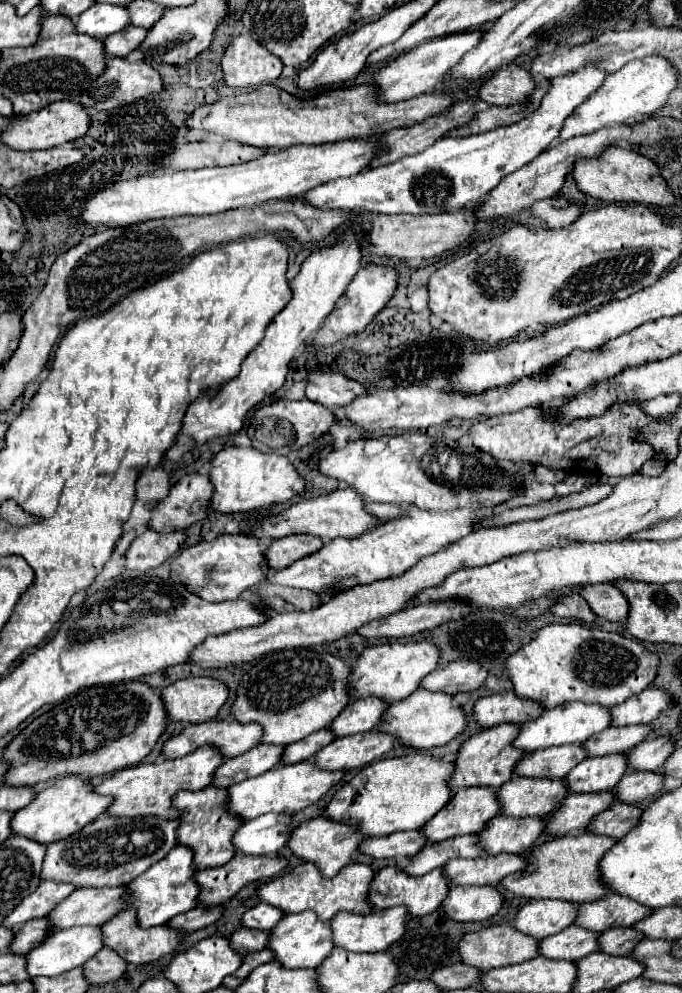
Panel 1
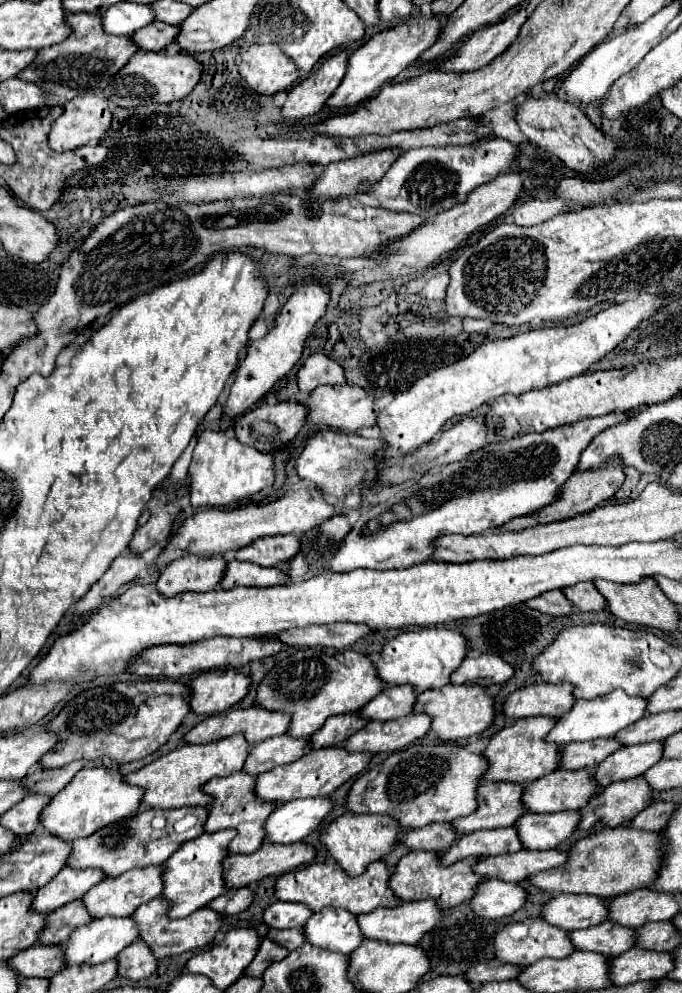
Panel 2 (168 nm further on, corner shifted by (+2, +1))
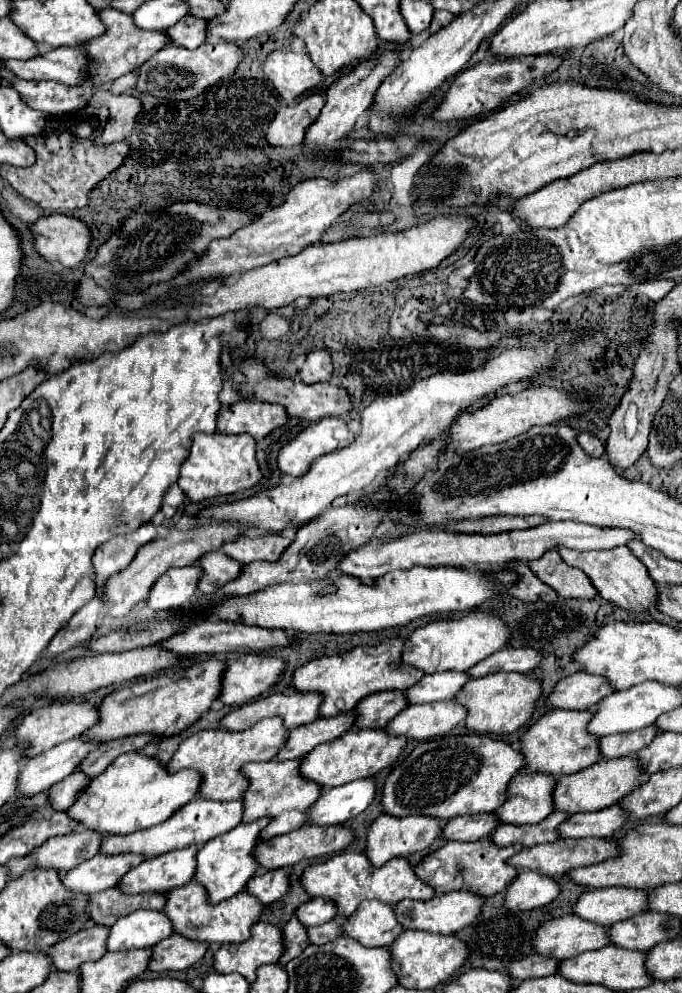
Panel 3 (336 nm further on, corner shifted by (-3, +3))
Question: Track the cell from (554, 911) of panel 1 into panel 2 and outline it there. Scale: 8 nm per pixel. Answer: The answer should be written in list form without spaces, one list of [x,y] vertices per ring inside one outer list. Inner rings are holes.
[[[562,893],[552,897],[540,911],[540,919],[550,921],[550,925],[564,929],[564,931],[576,931],[584,927],[598,925],[606,921],[606,905],[600,897],[592,895],[572,895]]]

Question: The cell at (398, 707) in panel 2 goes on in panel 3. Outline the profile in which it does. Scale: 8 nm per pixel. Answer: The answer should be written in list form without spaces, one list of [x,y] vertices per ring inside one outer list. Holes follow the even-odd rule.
[[[445,671],[445,673],[425,675],[417,685],[405,691],[407,701],[409,703],[433,703],[433,701],[453,699],[469,679],[471,679],[469,673],[463,673],[463,671],[457,671],[457,673]]]

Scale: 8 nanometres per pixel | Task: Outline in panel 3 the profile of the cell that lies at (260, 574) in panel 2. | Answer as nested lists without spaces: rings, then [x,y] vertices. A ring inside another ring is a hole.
[[[221,549],[203,555],[197,561],[197,567],[201,569],[201,579],[197,583],[197,589],[201,593],[213,593],[217,587],[223,587],[241,573],[241,565],[227,557]]]

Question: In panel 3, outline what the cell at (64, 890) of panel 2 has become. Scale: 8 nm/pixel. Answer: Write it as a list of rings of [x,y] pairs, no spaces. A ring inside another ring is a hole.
[[[95,855],[93,859],[73,867],[65,877],[61,877],[61,881],[71,891],[95,895],[97,891],[117,887],[123,875],[141,861],[139,855]]]

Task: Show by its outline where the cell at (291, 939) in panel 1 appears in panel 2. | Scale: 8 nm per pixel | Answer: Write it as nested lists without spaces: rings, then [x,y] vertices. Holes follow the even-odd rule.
[[[322,909],[308,919],[304,929],[306,943],[312,943],[324,951],[332,953],[352,953],[362,943],[362,933],[356,923],[356,915],[344,909]]]

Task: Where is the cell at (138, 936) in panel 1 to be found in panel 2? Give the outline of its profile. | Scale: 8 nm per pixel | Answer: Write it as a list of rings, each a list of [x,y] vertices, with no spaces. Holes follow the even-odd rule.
[[[152,899],[152,901],[144,903],[144,905],[140,905],[132,913],[132,919],[136,921],[136,927],[140,927],[140,939],[144,939],[144,943],[152,949],[152,953],[158,959],[180,955],[180,953],[192,951],[196,947],[204,947],[204,945],[214,941],[214,935],[222,927],[222,917],[216,915],[208,907],[198,909],[196,913],[192,913],[192,915],[188,915],[184,919],[168,919],[166,913],[168,913],[168,903],[162,901],[162,899]]]

